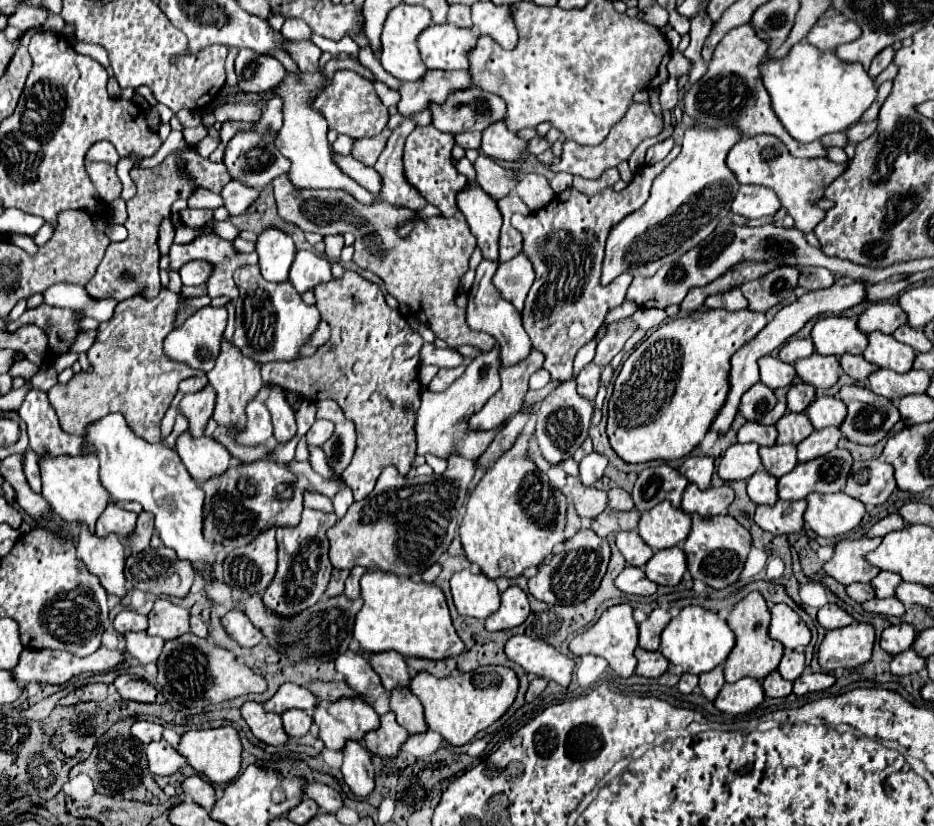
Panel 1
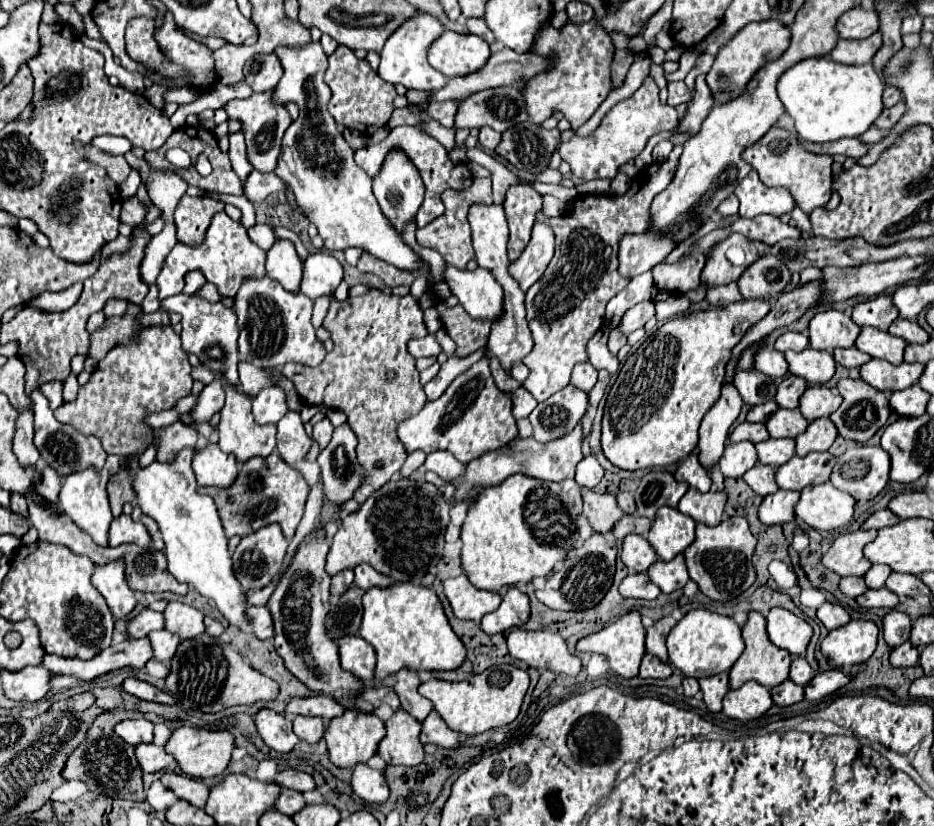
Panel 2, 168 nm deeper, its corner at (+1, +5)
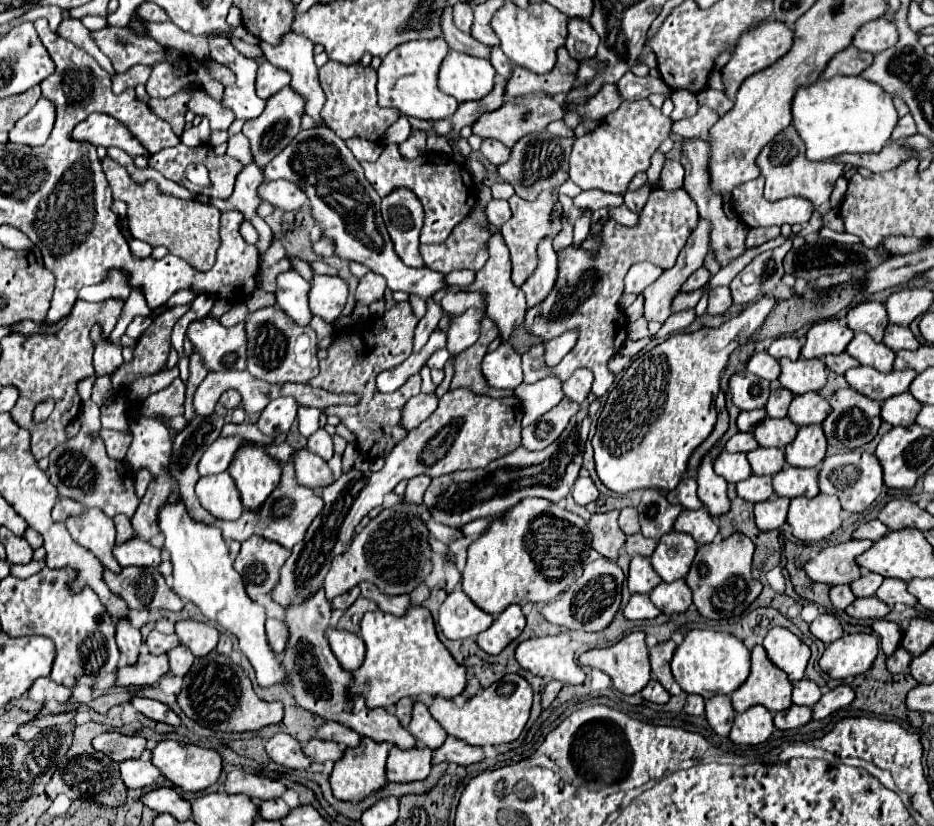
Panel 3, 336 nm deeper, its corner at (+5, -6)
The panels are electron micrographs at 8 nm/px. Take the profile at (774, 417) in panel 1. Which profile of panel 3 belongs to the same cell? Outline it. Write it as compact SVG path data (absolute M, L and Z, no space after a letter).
M749 410L749 412L741 412L737 418L737 426L739 432L753 432L755 426L765 418L765 410Z

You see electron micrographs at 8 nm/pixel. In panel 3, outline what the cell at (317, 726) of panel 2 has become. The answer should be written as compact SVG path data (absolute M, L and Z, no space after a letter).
M313 738L303 752L313 760L313 762L337 762L343 758L343 752L347 748L343 748L343 744L335 744L335 742L325 742L319 738Z

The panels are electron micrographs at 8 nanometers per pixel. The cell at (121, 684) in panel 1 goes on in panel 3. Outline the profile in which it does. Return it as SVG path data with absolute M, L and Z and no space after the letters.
M135 696L131 700L131 704L137 708L137 712L141 712L143 716L147 716L147 718L151 718L155 722L165 722L165 724L171 724L171 726L179 726L181 724L179 716L169 706L165 706L163 702Z

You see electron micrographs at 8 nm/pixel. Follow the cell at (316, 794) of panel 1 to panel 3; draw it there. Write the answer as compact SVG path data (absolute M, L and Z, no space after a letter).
M231 770L227 774L227 780L225 780L225 792L227 794L239 794L241 792L241 794L249 796L253 802L279 798L285 790L287 788L277 780L255 776L251 772L243 772L243 770Z

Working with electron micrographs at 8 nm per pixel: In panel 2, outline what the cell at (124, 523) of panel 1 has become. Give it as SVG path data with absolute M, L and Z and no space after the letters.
M119 515L111 521L109 545L117 547L121 543L135 543L135 545L147 547L151 543L151 537L143 523L135 523L129 515Z

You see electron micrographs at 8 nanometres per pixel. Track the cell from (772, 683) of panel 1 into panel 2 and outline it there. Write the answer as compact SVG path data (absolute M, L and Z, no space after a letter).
M791 679L783 681L783 685L775 685L771 687L771 697L775 705L791 705L803 699L803 687L795 685Z

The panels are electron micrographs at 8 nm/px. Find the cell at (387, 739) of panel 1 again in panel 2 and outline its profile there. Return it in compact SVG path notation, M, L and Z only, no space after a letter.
M395 711L391 719L385 721L385 737L379 741L377 755L389 765L419 765L423 761L423 743L419 741L419 721L405 713Z

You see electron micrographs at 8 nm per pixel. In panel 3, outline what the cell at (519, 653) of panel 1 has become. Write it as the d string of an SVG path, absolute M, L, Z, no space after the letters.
M567 634L531 638L517 646L517 662L521 668L541 678L555 678L565 684L583 684L585 672L575 660Z

